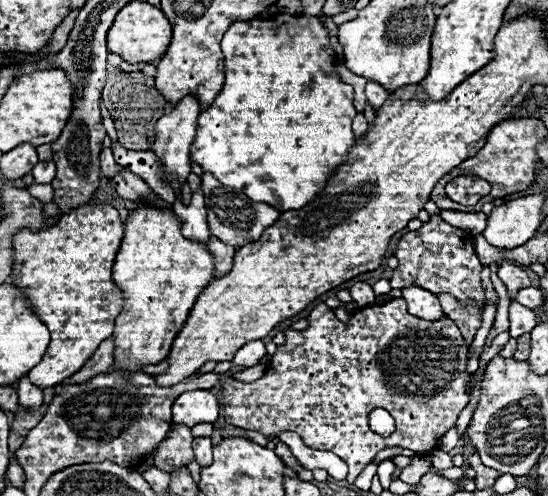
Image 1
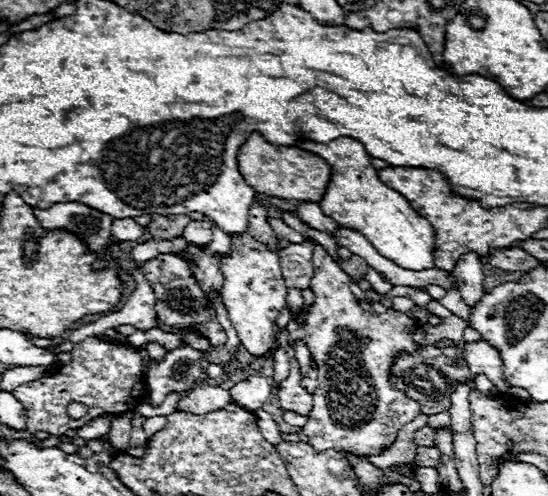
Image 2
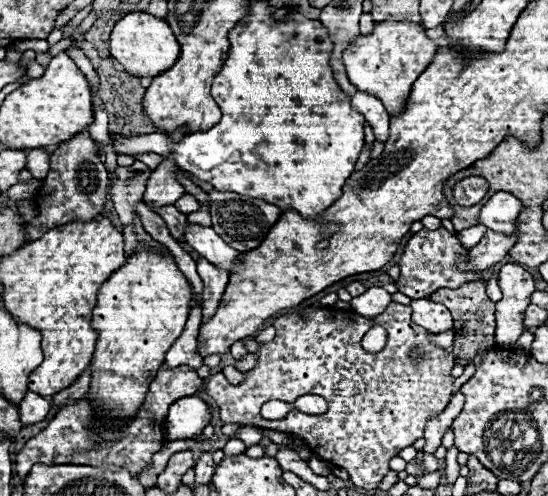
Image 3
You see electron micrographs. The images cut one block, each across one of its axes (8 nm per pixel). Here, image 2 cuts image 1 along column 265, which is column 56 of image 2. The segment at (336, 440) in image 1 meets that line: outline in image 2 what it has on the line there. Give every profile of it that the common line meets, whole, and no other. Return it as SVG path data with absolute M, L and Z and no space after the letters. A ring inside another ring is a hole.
M90 336L84 342L74 344L74 350L70 354L72 354L72 362L62 366L58 374L34 382L26 382L12 392L28 412L26 418L28 432L32 434L46 432L46 434L62 436L66 430L82 428L94 416L122 414L134 410L134 406L146 398L142 358L136 348L128 348L116 342L104 342L96 336ZM70 402L80 402L88 406L88 412L82 418L72 420L66 414L66 406Z

